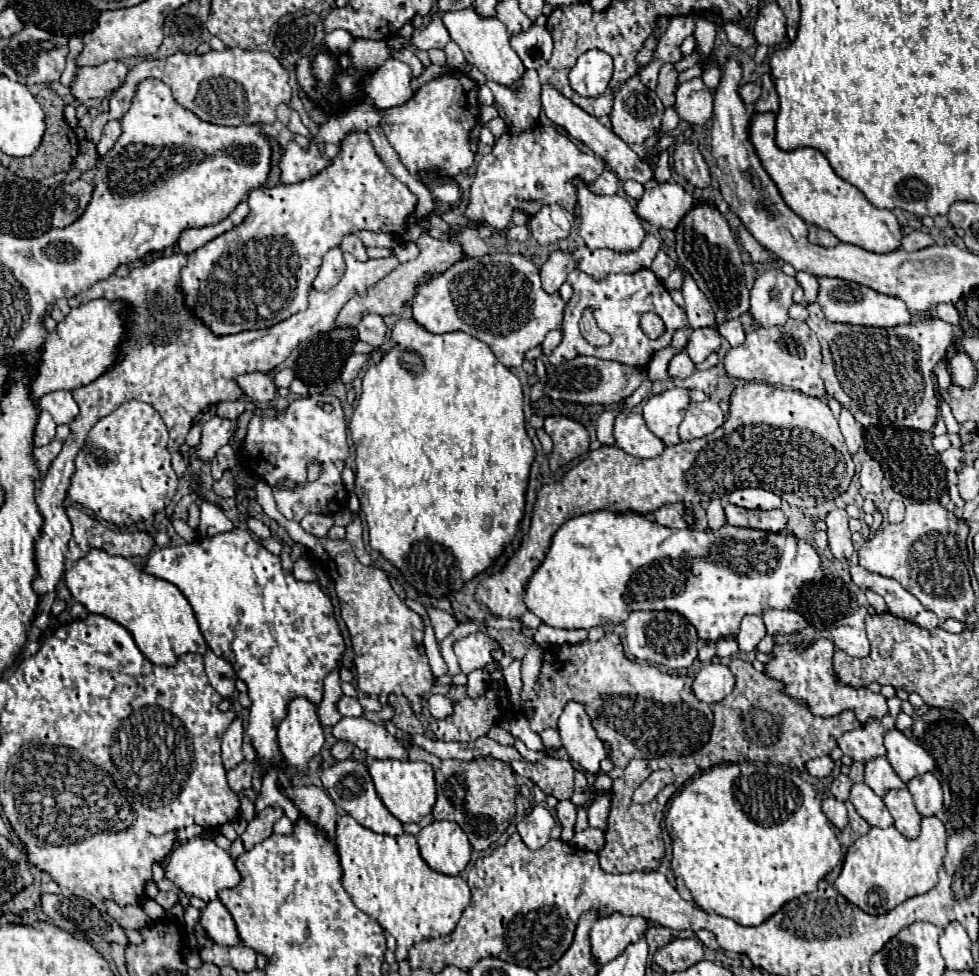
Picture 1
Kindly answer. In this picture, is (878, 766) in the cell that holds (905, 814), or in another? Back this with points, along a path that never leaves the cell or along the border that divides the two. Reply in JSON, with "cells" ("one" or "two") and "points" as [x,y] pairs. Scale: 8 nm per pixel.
{"cells":"two","points":[[883,798],[887,794],[887,791],[892,791],[893,789],[906,788]]}

